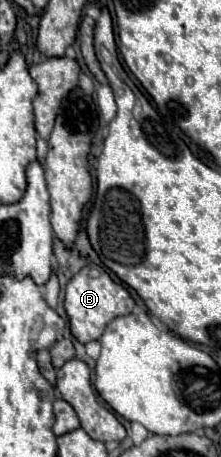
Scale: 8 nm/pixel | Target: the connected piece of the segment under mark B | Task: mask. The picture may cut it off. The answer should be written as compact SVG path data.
M89 264L89 266L83 266L83 268L69 280L69 284L65 288L65 312L69 316L71 334L81 344L87 344L87 342L99 340L103 330L107 328L107 324L113 318L131 314L135 300L131 298L131 294L121 284L113 282L111 276L101 266Z

